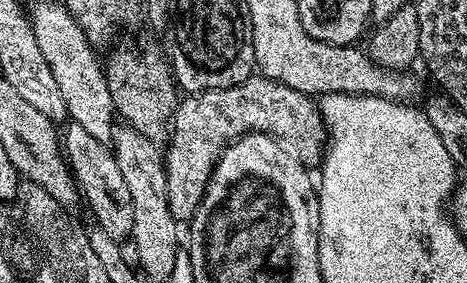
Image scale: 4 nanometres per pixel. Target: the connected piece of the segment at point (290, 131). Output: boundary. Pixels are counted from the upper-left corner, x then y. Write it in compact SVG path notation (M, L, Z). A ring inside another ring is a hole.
M252 76L227 90L202 90L200 94L187 94L180 101L179 105L175 107L175 116L169 123L169 137L166 139L166 142L168 141L167 150L165 146L167 199L171 214L175 219L187 220L195 213L195 209L203 200L203 194L207 191L211 170L215 167L215 162L223 150L235 139L242 138L244 134L256 132L272 135L280 140L286 140L288 143L295 142L294 149L297 151L298 157L308 163L318 163L321 151L325 146L325 127L316 99L310 94L297 92L297 88L289 88L272 78Z

